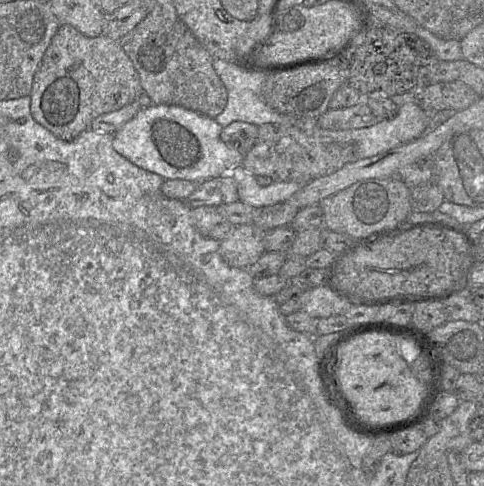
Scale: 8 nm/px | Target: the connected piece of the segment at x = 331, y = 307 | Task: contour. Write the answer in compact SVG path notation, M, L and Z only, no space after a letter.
M323 284L305 289L299 311L313 318L322 319L333 315L344 315L347 309L348 305Z

